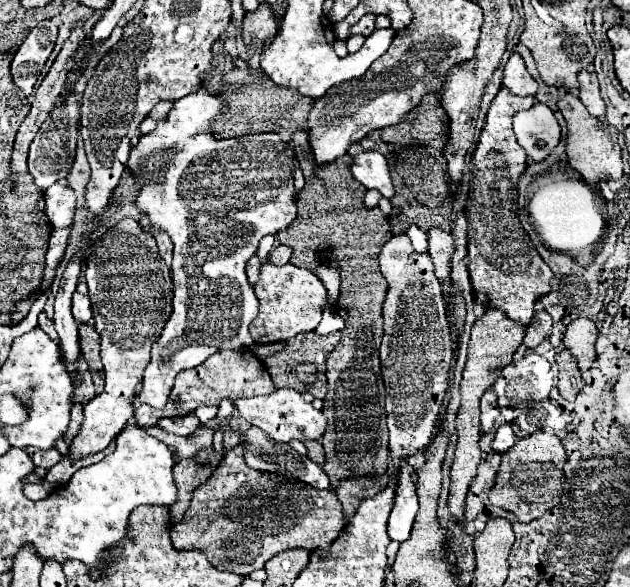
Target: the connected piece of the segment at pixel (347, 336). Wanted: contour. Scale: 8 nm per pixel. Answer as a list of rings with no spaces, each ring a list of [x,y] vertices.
[[[297,130],[291,138],[295,156],[305,176],[305,188],[297,194],[299,208],[297,218],[287,230],[281,230],[279,242],[293,248],[291,264],[307,268],[315,274],[319,244],[333,244],[331,266],[339,270],[341,290],[333,310],[345,320],[341,340],[327,358],[327,398],[323,414],[327,418],[327,434],[321,444],[325,448],[325,472],[331,480],[331,488],[337,488],[343,478],[351,476],[383,476],[389,470],[389,444],[387,444],[387,412],[383,406],[385,386],[379,364],[379,344],[383,338],[381,306],[387,292],[387,280],[383,278],[377,262],[381,246],[393,236],[389,222],[379,208],[367,208],[363,198],[367,188],[359,186],[351,176],[353,156],[347,154],[327,166],[313,162],[311,146],[305,130]]]

